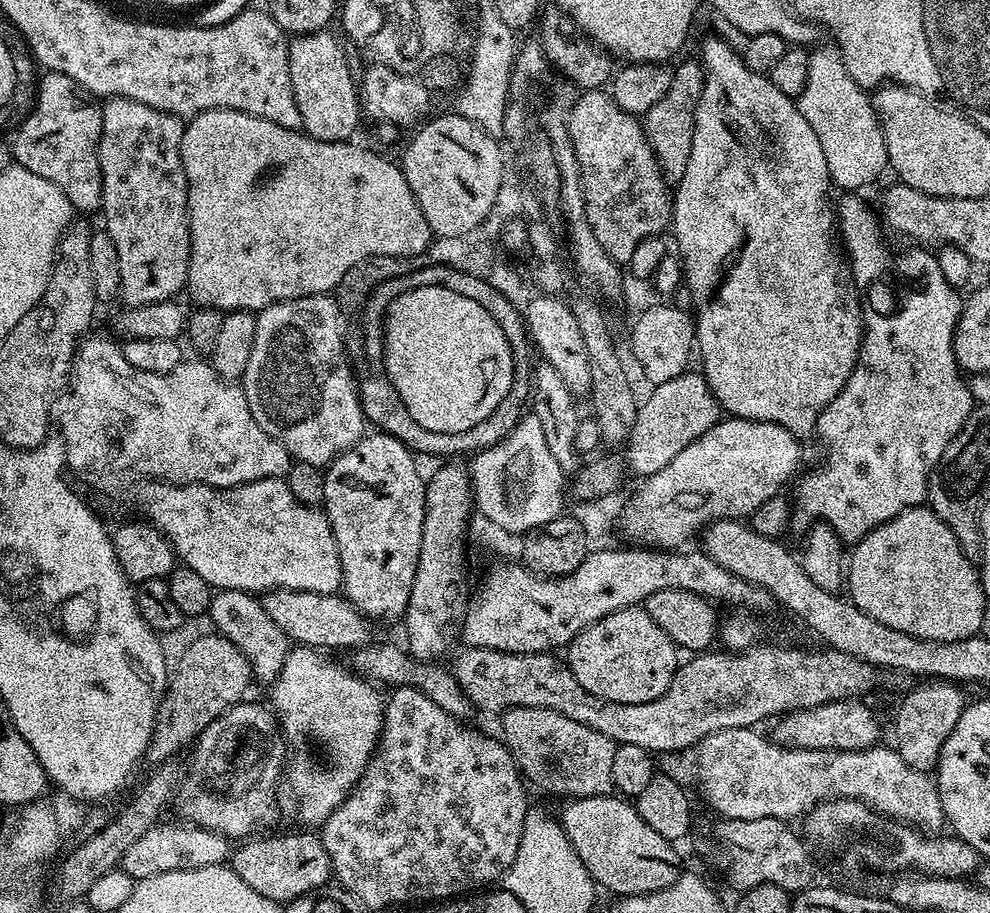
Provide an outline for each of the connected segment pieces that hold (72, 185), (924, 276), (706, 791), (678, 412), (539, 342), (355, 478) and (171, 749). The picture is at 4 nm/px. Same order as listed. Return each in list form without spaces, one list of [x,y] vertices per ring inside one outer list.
[[[45,71],[34,92],[32,113],[21,122],[16,137],[10,140],[15,163],[30,170],[30,174],[38,174],[38,178],[46,178],[46,182],[54,182],[80,214],[95,213],[102,202],[102,118],[101,109],[98,104],[96,108],[95,103],[97,101],[66,74]]]
[[[844,194],[841,196],[844,197],[841,198],[840,205],[838,203],[835,205],[834,216],[838,221],[838,236],[842,241],[842,248],[852,270],[852,283],[856,285],[856,291],[860,298],[860,311],[864,317],[864,337],[860,343],[860,353],[856,359],[856,365],[848,381],[842,386],[840,393],[821,410],[820,417],[816,422],[815,435],[820,436],[821,441],[819,440],[819,443],[826,455],[821,463],[811,470],[805,471],[805,476],[802,477],[803,475],[801,475],[795,481],[797,484],[796,500],[794,496],[794,520],[796,524],[798,522],[804,526],[811,526],[817,521],[829,524],[845,545],[854,546],[863,536],[870,534],[870,530],[890,522],[890,518],[902,514],[907,508],[919,508],[925,503],[930,474],[934,470],[938,458],[942,458],[948,443],[956,437],[958,430],[962,430],[966,418],[972,413],[974,401],[954,354],[954,330],[960,317],[961,293],[953,288],[952,283],[946,278],[946,274],[942,274],[942,266],[938,266],[935,255],[927,247],[908,246],[912,248],[898,253],[897,256],[888,249],[888,244],[884,241],[883,234],[880,233],[880,228],[882,229],[881,217],[874,211],[873,205],[871,208],[860,197],[863,195]]]
[[[756,728],[718,730],[718,734],[703,736],[693,748],[687,748],[684,752],[667,753],[659,761],[659,771],[685,786],[697,784],[705,802],[717,812],[717,817],[726,820],[778,818],[788,822],[791,821],[791,816],[803,817],[823,800],[860,800],[863,804],[870,805],[875,812],[891,816],[902,824],[910,824],[928,834],[939,833],[943,829],[940,827],[945,827],[944,811],[935,779],[927,772],[914,770],[914,766],[906,766],[895,747],[877,746],[864,748],[861,752],[833,748],[783,748],[767,735],[759,736],[758,733]]]
[[[689,370],[678,374],[678,378],[670,378],[670,382],[662,382],[651,389],[648,397],[639,401],[634,426],[630,430],[630,438],[623,449],[628,464],[640,478],[658,474],[673,458],[694,438],[702,438],[706,430],[710,430],[722,419],[722,409],[714,398],[708,381],[699,371]]]
[[[536,294],[523,309],[522,315],[528,323],[528,334],[535,351],[540,352],[543,359],[554,370],[558,370],[562,382],[566,382],[566,390],[570,390],[577,398],[588,396],[590,390],[590,362],[586,359],[586,346],[582,343],[582,333],[578,331],[578,322],[572,313],[572,304],[563,304],[556,294]]]
[[[373,431],[360,437],[354,446],[344,449],[323,469],[324,502],[322,511],[328,517],[342,570],[343,595],[369,621],[396,620],[403,617],[414,586],[424,520],[425,477],[416,469],[417,457],[398,438],[386,432]]]
[[[211,634],[200,636],[171,665],[168,687],[160,699],[156,711],[156,721],[144,760],[152,766],[167,764],[180,751],[187,749],[196,737],[222,715],[227,708],[241,703],[245,699],[244,691],[248,683],[253,683],[252,667],[248,659],[225,636]]]

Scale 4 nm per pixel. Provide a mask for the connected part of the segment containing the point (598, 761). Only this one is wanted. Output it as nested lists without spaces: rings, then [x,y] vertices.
[[[538,706],[508,708],[499,717],[504,745],[512,752],[516,767],[533,789],[541,788],[552,796],[579,798],[581,796],[607,796],[613,791],[614,750],[617,744],[606,734]]]

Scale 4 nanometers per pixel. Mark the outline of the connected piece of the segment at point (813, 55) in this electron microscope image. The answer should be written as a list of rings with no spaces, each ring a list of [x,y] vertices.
[[[825,42],[813,47],[808,52],[810,72],[806,74],[806,86],[798,98],[798,107],[802,118],[810,122],[810,130],[818,134],[818,142],[822,145],[822,154],[826,154],[828,179],[840,190],[864,190],[867,184],[872,184],[888,168],[888,151],[884,141],[884,131],[880,129],[880,120],[872,105],[869,93],[860,88],[854,78],[846,70],[840,52],[831,43]]]

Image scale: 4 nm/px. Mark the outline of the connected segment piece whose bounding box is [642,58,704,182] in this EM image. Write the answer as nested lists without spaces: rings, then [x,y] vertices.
[[[692,58],[692,60],[682,61],[680,65],[675,65],[670,90],[666,90],[666,94],[662,94],[662,99],[659,102],[654,102],[654,106],[650,106],[650,110],[645,112],[642,117],[646,138],[654,150],[660,170],[664,173],[664,179],[669,182],[679,182],[682,174],[686,174],[686,162],[690,162],[690,146],[694,142],[694,114],[703,85],[704,66],[699,59]]]

